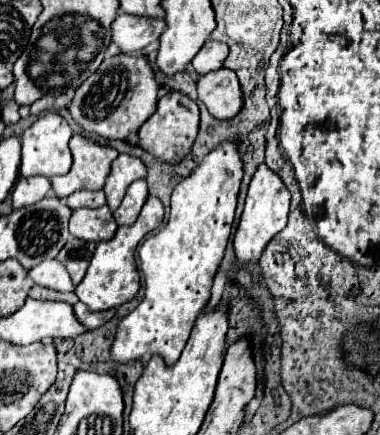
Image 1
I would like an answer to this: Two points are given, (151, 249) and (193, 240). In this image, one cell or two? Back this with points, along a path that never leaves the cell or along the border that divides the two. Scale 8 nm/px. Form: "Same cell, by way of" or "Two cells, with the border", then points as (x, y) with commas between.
Same cell, by way of (180, 227)

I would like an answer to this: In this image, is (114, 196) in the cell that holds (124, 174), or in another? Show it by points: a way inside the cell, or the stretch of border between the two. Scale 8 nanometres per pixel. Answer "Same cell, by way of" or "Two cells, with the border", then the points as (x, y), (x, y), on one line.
Same cell, by way of (120, 186)

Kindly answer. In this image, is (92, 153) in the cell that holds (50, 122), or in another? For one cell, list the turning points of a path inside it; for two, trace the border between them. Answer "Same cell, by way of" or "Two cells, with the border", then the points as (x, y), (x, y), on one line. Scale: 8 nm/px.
Two cells, with the border (71, 137), (71, 140), (69, 141), (69, 147), (72, 155)

